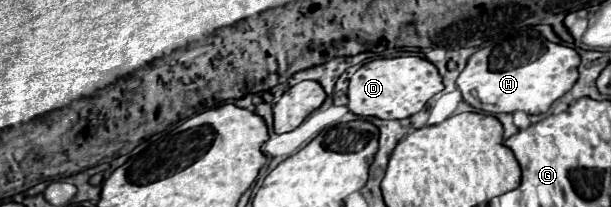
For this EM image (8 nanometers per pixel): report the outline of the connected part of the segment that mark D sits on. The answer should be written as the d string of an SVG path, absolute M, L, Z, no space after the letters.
M416 55L394 57L394 59L374 59L362 65L352 77L348 87L348 109L358 117L378 117L378 119L406 119L418 113L428 99L444 89L438 69Z

